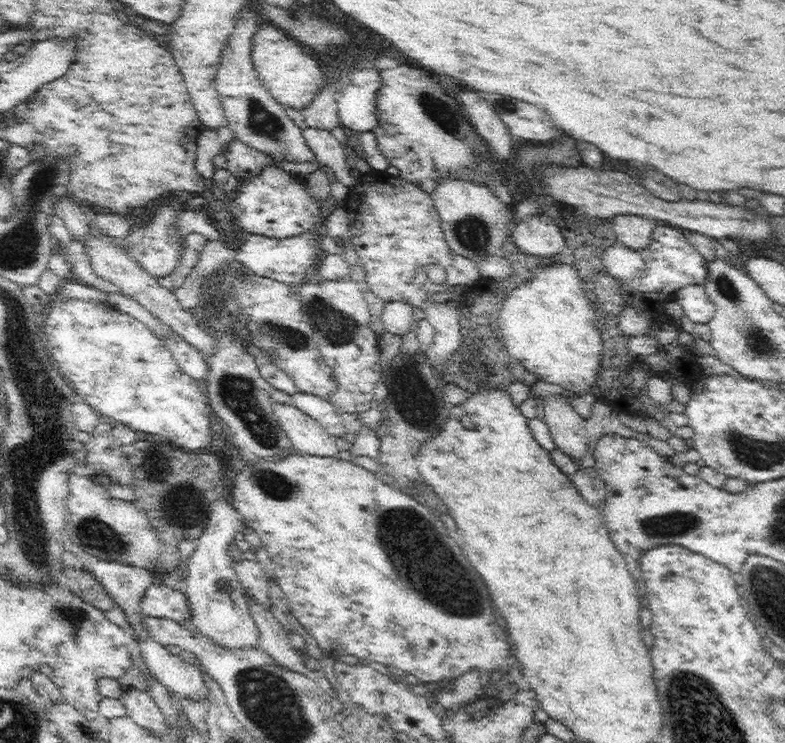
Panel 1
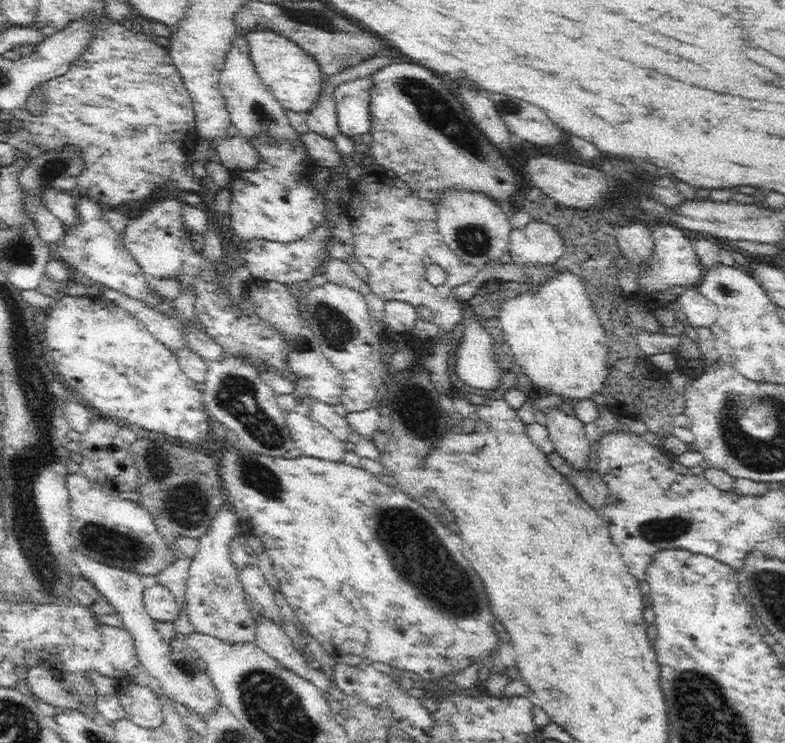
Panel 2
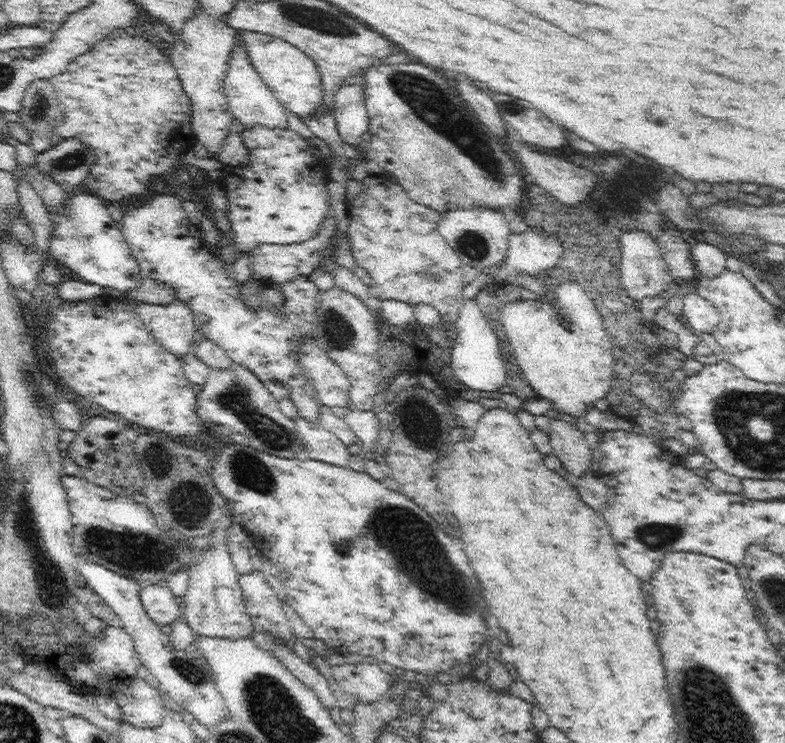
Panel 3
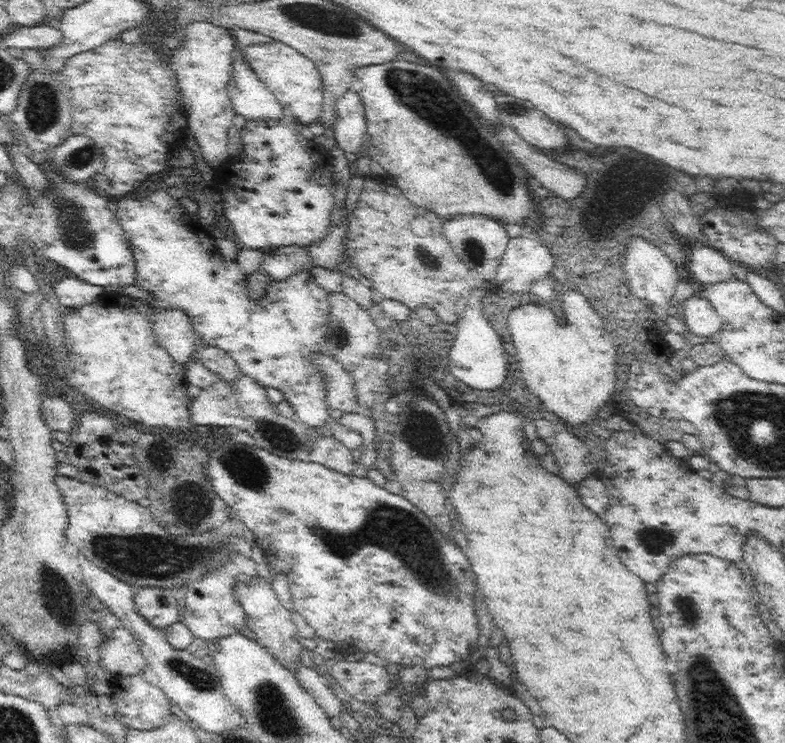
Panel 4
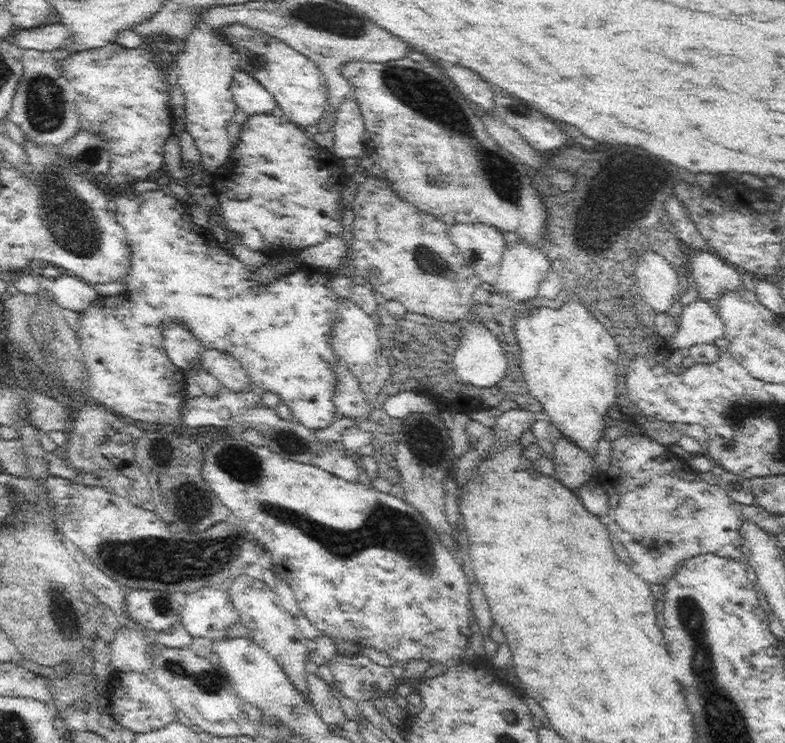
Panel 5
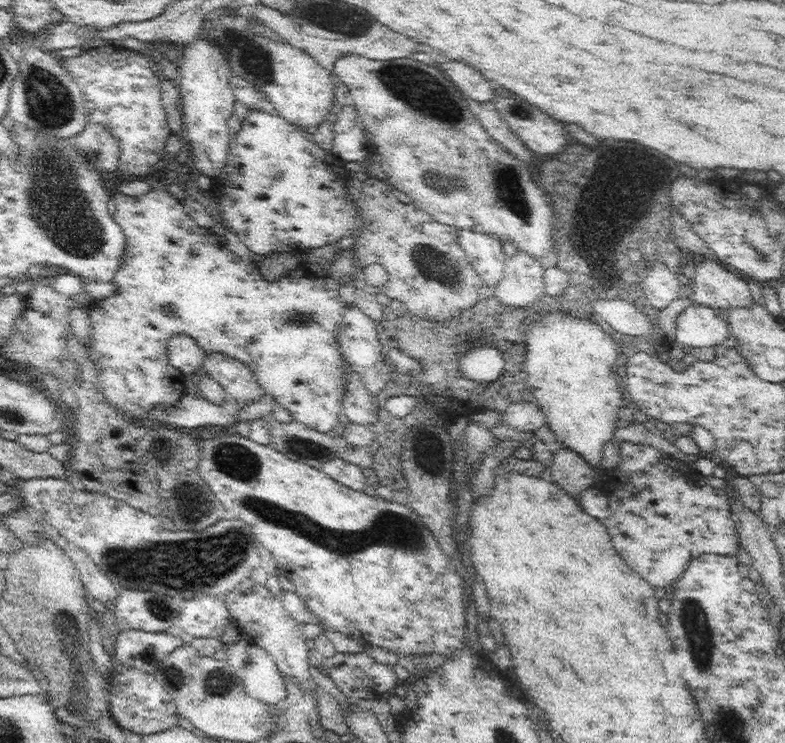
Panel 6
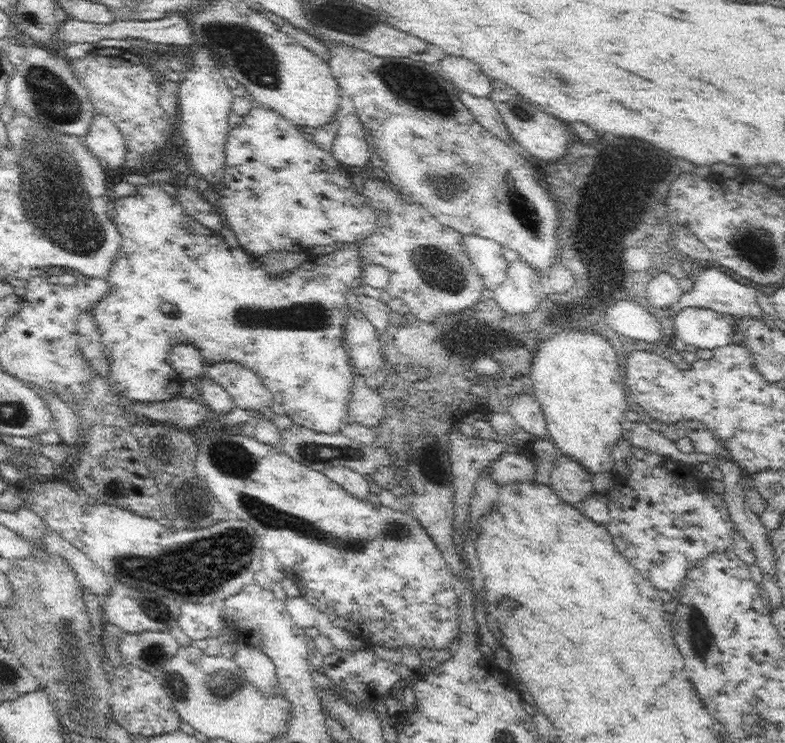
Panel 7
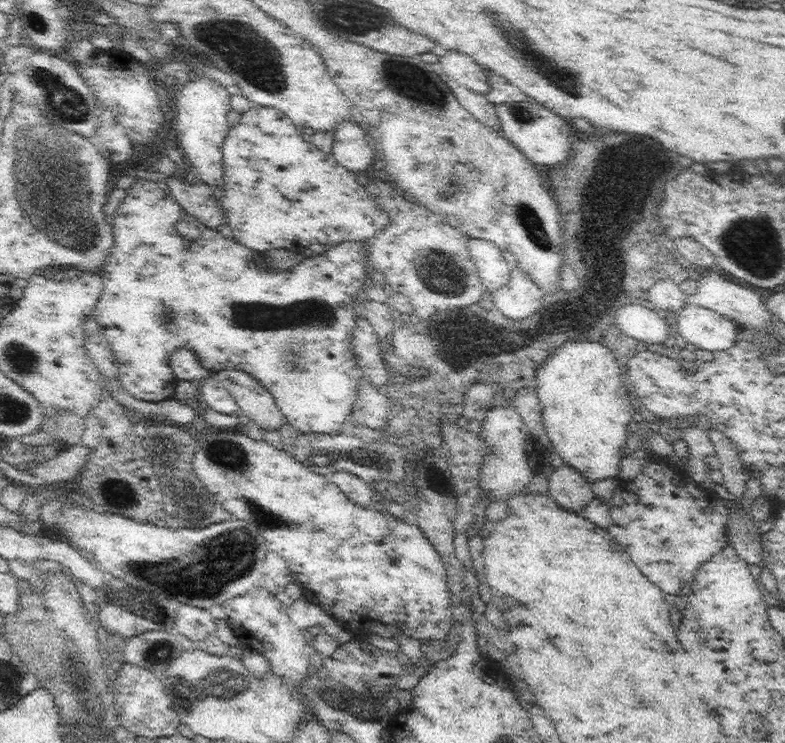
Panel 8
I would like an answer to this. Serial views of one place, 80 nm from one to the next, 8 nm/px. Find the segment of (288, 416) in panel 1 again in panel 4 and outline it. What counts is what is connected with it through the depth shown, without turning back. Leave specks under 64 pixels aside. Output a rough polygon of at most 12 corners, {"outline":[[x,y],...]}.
{"outline":[[334,437],[314,444],[311,461],[349,477],[351,451]]}

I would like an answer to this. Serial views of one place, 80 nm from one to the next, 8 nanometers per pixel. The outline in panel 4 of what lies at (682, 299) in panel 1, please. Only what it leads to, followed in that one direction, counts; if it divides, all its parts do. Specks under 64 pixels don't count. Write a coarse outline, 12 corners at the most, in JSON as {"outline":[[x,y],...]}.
{"outline":[[697,293],[684,303],[684,324],[694,336],[717,337],[724,324]]}

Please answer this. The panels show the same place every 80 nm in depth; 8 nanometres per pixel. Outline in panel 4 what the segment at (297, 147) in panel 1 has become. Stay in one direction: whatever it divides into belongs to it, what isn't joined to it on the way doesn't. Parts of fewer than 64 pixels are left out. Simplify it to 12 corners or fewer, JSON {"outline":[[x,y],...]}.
{"outline":[[242,59],[229,95],[246,119],[286,117],[276,97]]}

